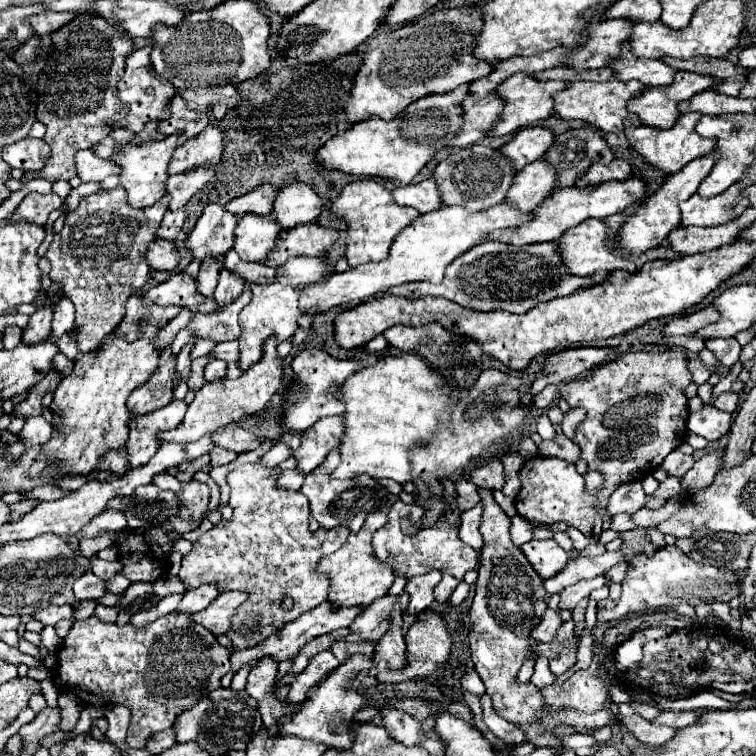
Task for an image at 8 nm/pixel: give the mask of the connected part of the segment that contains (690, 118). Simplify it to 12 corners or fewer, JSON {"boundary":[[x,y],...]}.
{"boundary":[[685,113],[673,129],[625,125],[629,143],[671,173],[715,149],[695,131],[703,113]]}

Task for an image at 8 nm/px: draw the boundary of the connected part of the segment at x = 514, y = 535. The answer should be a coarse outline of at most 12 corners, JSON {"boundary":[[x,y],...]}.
{"boundary":[[515,515],[511,519],[511,539],[517,545],[533,535],[529,523]]}

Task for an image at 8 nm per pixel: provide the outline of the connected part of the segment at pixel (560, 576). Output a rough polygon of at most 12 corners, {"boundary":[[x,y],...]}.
{"boundary":[[625,549],[569,559],[545,589],[561,593],[581,579],[605,575],[623,561]]}

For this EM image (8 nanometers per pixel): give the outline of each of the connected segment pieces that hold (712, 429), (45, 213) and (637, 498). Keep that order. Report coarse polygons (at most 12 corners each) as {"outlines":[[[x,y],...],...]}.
{"outlines":[[[713,405],[689,415],[689,431],[717,441],[729,433],[731,413]],[[29,193],[13,219],[45,225],[63,199],[57,193]],[[639,481],[619,485],[609,513],[635,513],[645,505]]]}

